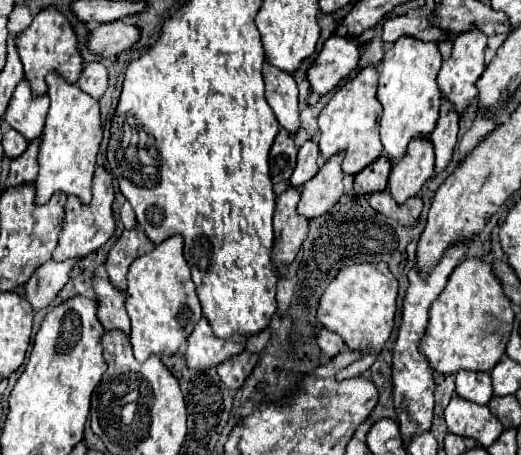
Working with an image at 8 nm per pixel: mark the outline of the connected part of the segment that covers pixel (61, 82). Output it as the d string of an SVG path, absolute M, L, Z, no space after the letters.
M50 72L46 76L50 110L46 116L42 146L38 154L40 172L34 180L36 184L36 202L46 204L52 194L76 194L84 204L92 198L92 178L96 168L96 156L102 142L102 120L100 120L100 102L88 98L86 92L78 90L78 84L66 82L60 74Z

